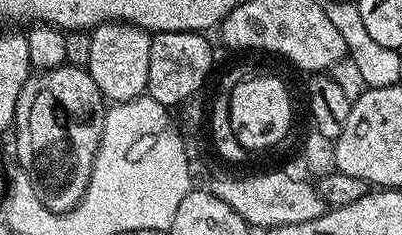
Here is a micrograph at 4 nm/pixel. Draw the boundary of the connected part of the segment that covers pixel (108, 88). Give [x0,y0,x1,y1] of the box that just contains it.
[87,21,151,104]

